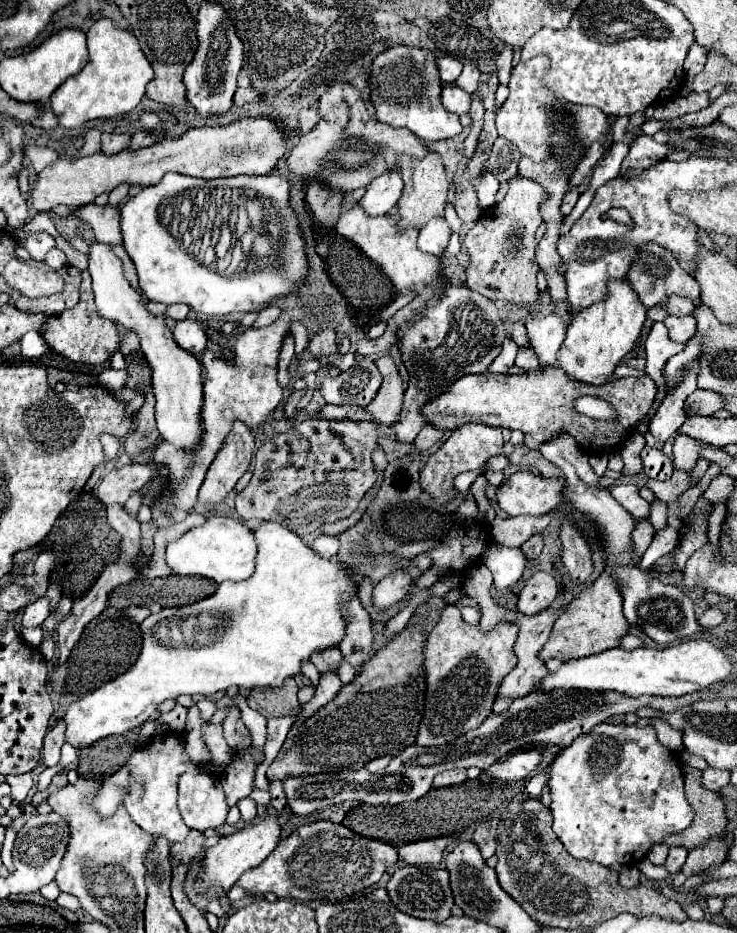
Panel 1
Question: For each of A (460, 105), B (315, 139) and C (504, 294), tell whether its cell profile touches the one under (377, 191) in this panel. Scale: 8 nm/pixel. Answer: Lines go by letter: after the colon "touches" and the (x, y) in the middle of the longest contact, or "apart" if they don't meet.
A: apart
B: touches (381, 174)
C: apart

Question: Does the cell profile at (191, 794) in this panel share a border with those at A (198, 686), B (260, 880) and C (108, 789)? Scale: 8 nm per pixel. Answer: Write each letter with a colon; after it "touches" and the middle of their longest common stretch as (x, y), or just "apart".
A: apart
B: apart
C: apart

